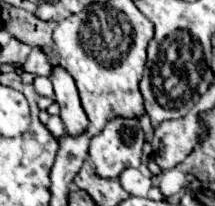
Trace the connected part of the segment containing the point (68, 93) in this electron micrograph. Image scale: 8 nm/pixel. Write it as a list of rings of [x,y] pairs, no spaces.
[[[52,67],[50,81],[54,85],[56,103],[60,105],[60,117],[66,125],[68,135],[80,135],[80,131],[86,131],[88,117],[84,115],[84,109],[80,105],[78,89],[72,79],[72,75],[64,67]]]

